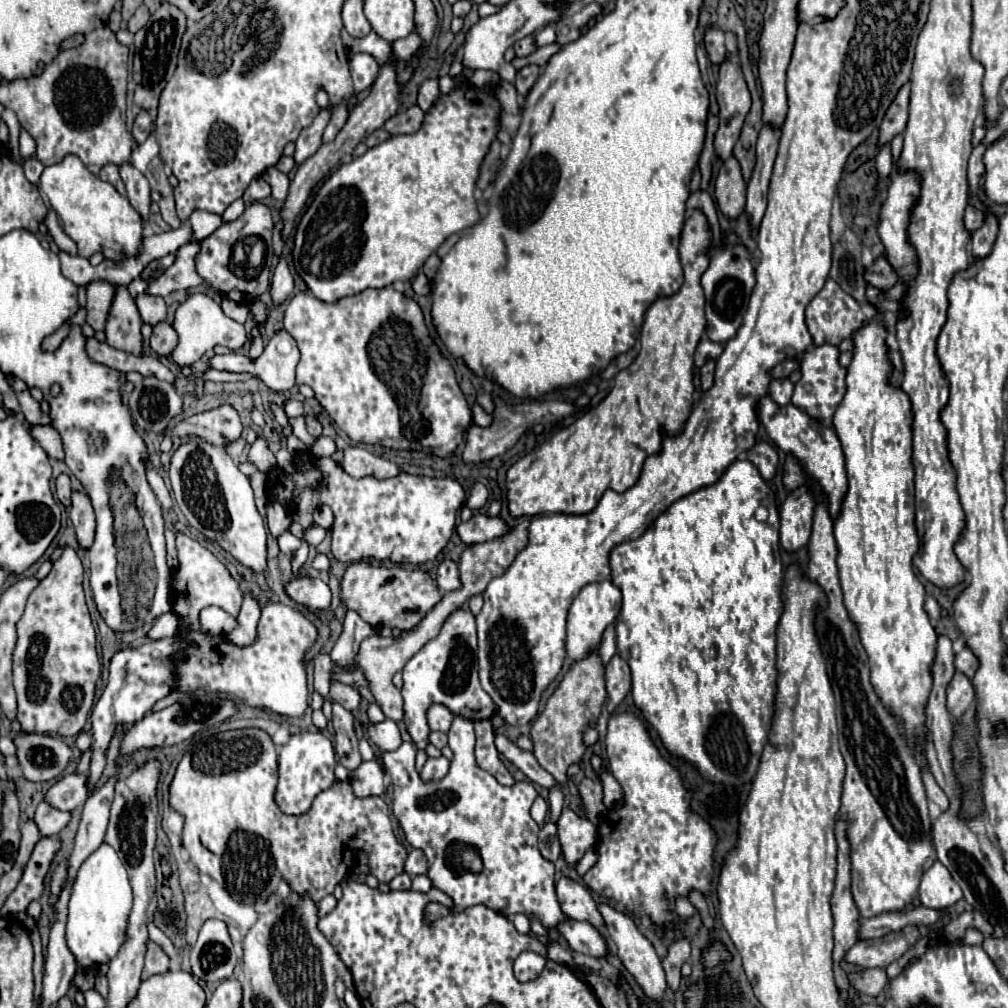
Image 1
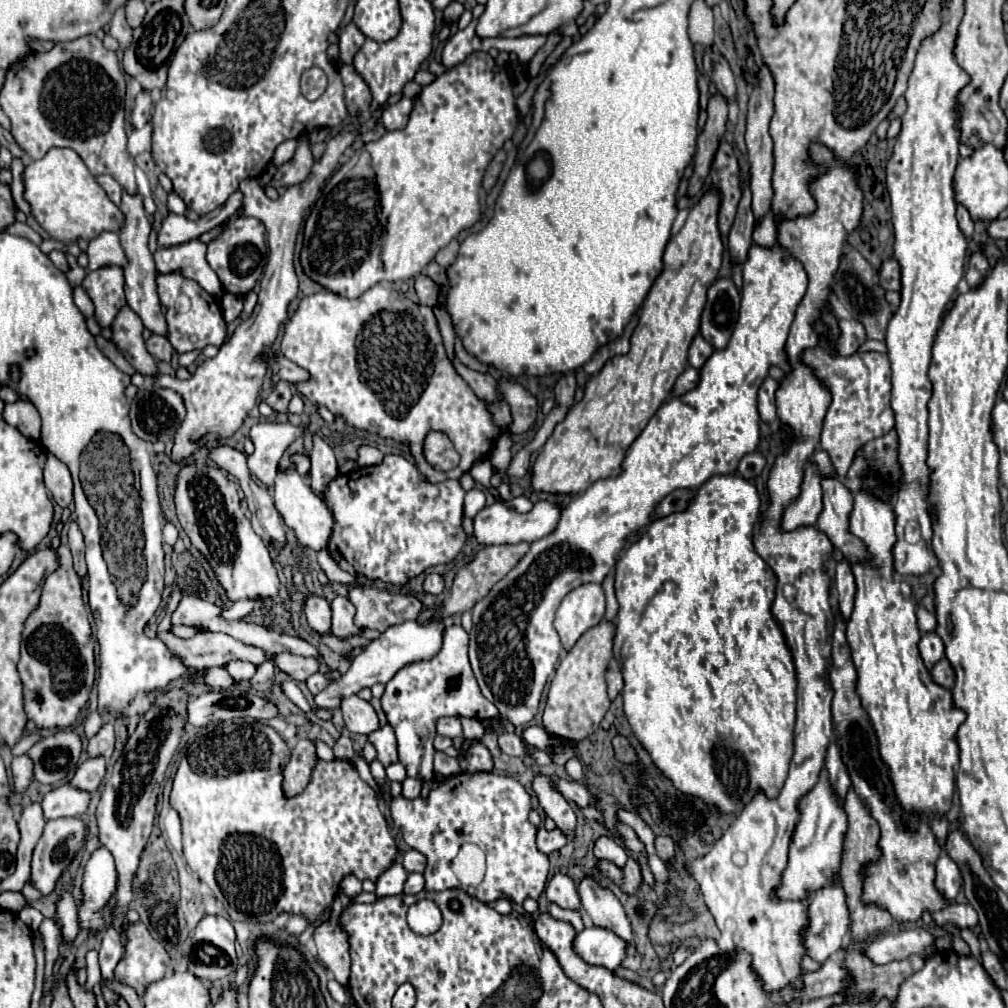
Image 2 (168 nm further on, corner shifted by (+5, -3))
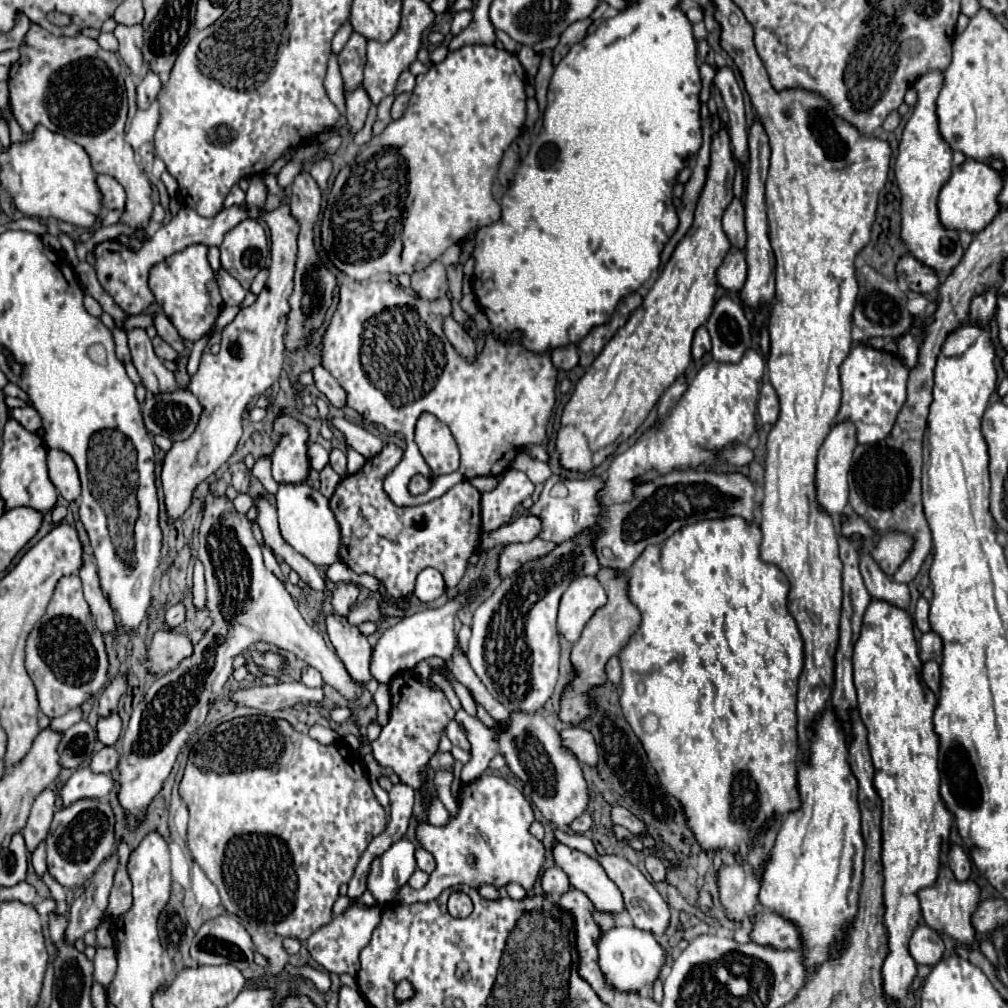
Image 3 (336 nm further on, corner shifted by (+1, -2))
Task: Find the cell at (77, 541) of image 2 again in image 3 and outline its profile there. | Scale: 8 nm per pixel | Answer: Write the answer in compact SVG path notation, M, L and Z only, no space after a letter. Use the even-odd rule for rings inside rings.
M84 555L84 565L80 569L80 579L82 579L82 585L84 585L84 597L90 605L96 627L102 633L114 633L116 631L116 617L114 617L114 611L110 607L108 597L104 595L104 591L100 587L98 569L96 569L96 563L94 563L92 555Z

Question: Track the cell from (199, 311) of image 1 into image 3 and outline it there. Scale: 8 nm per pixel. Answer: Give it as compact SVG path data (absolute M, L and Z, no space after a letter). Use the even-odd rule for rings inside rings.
M198 243L190 245L174 255L166 257L162 263L150 269L150 291L156 297L156 303L164 307L164 315L172 321L176 329L180 329L180 337L188 341L198 341L212 325L214 315L222 311L222 297L218 291L218 283L214 271L206 259L208 247Z

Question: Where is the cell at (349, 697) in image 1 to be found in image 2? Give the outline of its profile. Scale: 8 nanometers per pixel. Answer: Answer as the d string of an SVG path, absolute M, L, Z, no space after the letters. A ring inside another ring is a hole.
M316 672L314 676L310 676L310 680L308 680L308 690L310 690L312 694L322 692L326 686L328 686L328 678L326 678L324 674L320 674L320 672Z

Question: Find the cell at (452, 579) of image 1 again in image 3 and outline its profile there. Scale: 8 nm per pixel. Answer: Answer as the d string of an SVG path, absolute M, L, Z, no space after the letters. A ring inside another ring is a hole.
M428 567L428 569L420 571L420 575L418 575L418 579L416 579L414 595L416 595L422 603L430 603L430 601L438 599L444 591L446 591L444 579L442 579L442 575L440 575L436 569Z

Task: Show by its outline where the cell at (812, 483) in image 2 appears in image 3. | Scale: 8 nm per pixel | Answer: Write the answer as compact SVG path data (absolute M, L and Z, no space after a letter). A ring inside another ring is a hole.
M840 421L834 423L828 437L824 439L820 453L818 453L818 471L816 471L816 491L818 491L818 503L820 507L830 515L840 515L846 509L848 503L848 471L852 465L852 453L856 441L856 427L852 421Z

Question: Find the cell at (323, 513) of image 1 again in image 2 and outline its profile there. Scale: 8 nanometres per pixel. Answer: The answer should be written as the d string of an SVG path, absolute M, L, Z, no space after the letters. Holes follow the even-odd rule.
M288 466L288 468L280 468L278 470L276 482L274 482L274 500L276 500L276 508L278 508L280 516L284 518L286 526L294 530L294 534L296 534L296 538L298 538L298 542L302 546L310 546L316 552L326 548L330 532L332 532L334 518L332 518L330 510L326 508L324 500L312 492L312 488L296 472L296 468Z

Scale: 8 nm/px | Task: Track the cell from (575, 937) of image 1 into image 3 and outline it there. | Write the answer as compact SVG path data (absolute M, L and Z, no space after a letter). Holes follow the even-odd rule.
M614 927L606 931L598 941L598 953L600 953L600 969L608 985L622 993L640 991L646 985L652 987L666 959L666 953L656 941L656 937L650 931L636 929L636 927Z

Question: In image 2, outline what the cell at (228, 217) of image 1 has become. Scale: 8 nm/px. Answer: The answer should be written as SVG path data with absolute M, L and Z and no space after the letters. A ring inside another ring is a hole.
M194 238L186 244L174 248L158 248L154 254L156 272L172 274L180 272L184 278L198 282L208 294L220 296L222 284L214 270L206 264L206 244L200 238Z

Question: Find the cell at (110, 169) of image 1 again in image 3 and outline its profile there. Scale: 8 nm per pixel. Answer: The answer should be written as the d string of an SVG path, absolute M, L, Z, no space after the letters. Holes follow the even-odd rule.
M98 175L96 185L102 193L102 207L104 209L108 209L108 211L110 209L124 209L126 193L116 179L112 179L110 175Z

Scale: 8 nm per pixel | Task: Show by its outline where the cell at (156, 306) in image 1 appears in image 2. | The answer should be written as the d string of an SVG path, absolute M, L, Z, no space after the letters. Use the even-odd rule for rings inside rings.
M126 190L122 192L122 204L120 210L126 216L126 224L120 230L120 240L124 246L124 252L128 256L128 266L124 268L124 292L126 292L126 302L128 306L142 318L144 326L154 332L154 334L166 334L166 320L164 320L164 312L158 300L158 292L156 292L156 268L154 268L154 258L148 250L148 236L152 232L150 220L144 212L144 204L142 204L142 196L140 194L128 194Z

